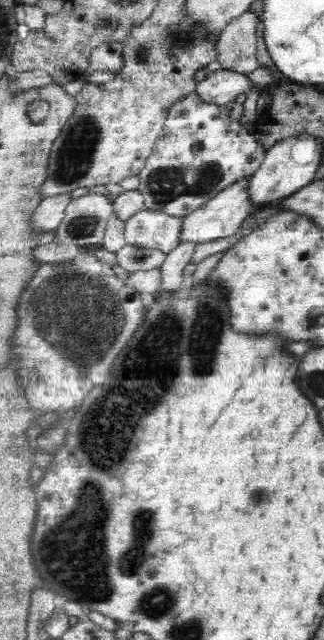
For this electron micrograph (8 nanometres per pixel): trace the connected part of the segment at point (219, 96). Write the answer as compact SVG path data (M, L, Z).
M215 71L207 73L195 89L202 102L225 106L235 101L239 95L248 94L254 87L256 86L250 82L249 74Z

